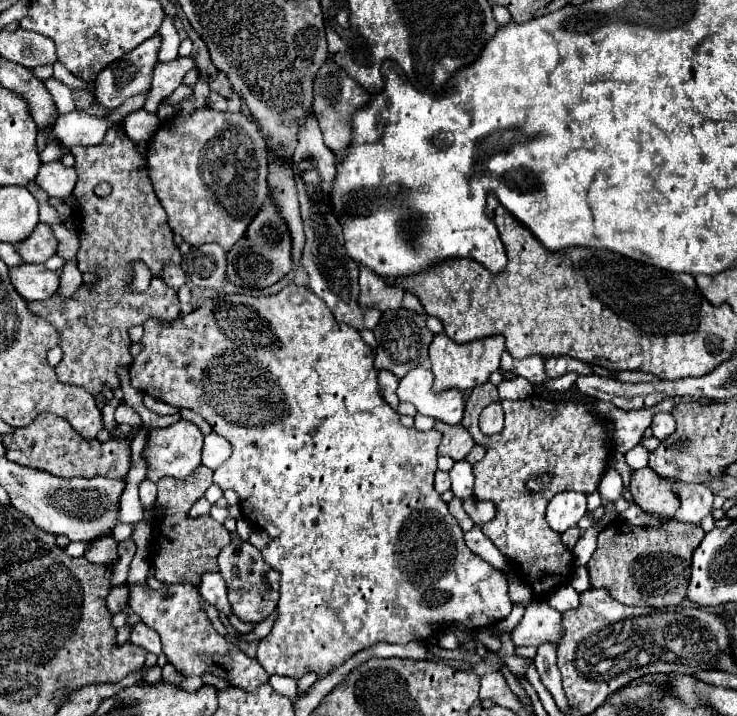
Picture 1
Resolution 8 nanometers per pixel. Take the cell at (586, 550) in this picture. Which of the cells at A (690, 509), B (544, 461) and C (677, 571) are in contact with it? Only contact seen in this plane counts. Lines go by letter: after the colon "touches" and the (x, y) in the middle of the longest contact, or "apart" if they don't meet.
A: apart
B: touches (573, 557)
C: touches (594, 549)

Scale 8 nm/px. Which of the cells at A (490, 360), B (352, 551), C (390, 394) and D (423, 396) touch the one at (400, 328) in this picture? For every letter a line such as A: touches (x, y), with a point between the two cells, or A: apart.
A: touches (428, 349)
B: touches (374, 363)
C: touches (391, 372)
D: touches (410, 370)

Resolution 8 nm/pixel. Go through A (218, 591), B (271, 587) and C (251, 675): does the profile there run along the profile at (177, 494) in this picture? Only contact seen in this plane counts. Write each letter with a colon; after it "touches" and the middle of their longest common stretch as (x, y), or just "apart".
A: touches (202, 574)
B: touches (218, 555)
C: touches (181, 582)

